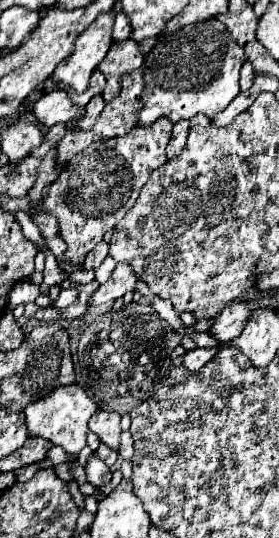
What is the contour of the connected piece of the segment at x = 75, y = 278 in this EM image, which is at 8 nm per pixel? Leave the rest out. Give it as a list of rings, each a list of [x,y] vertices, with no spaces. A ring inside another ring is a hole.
[[[85,270],[77,271],[69,276],[69,280],[72,283],[81,283],[82,285],[88,284],[95,280],[95,271],[94,270]]]

